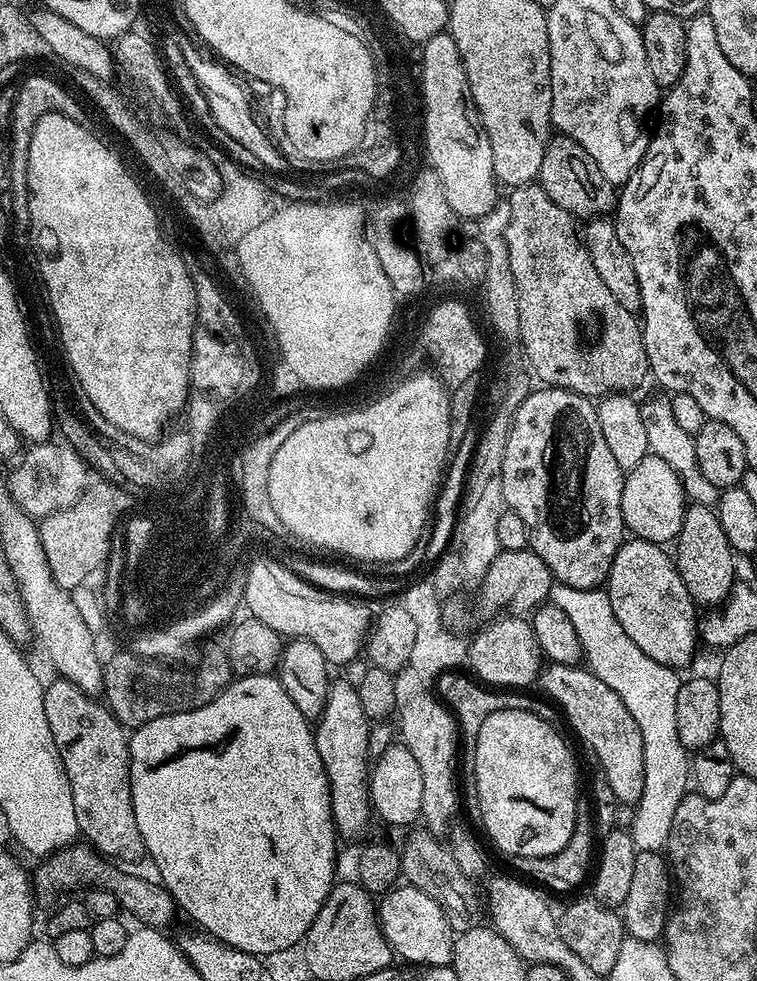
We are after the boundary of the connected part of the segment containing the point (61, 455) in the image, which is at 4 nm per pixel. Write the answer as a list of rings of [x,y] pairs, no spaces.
[[[36,442],[15,461],[10,487],[22,510],[33,518],[43,518],[78,502],[90,480],[90,469],[84,459],[67,442]]]

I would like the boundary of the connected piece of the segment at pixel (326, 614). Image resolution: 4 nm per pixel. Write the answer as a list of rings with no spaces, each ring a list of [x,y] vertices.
[[[253,559],[250,564],[249,582],[246,585],[244,604],[252,612],[251,619],[258,622],[266,622],[270,630],[274,630],[281,638],[291,638],[294,640],[305,640],[314,642],[318,650],[327,658],[329,665],[343,666],[357,659],[365,647],[370,631],[370,625],[373,623],[373,613],[368,613],[369,605],[359,598],[351,596],[336,596],[333,592],[323,592],[318,590],[310,582],[298,578],[279,559],[277,560],[259,560]]]

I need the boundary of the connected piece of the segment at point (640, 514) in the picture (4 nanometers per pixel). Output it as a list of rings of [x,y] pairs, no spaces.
[[[649,454],[625,475],[622,486],[622,518],[625,529],[635,539],[661,546],[671,545],[682,530],[685,507],[683,482],[665,459]]]

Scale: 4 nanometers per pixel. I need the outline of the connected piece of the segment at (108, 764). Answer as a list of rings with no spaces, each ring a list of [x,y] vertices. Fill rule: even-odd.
[[[56,678],[56,681],[50,683],[44,689],[44,709],[46,710],[46,722],[50,722],[50,734],[54,734],[54,742],[58,746],[58,754],[64,763],[64,772],[68,775],[70,790],[74,794],[74,814],[78,818],[78,826],[81,833],[86,837],[87,843],[101,856],[112,862],[124,862],[120,860],[144,860],[146,853],[144,843],[142,842],[142,830],[138,830],[138,822],[134,818],[134,802],[132,801],[132,787],[130,786],[130,758],[128,757],[129,733],[123,724],[116,721],[116,715],[109,710],[99,699],[96,701],[95,695],[82,691],[74,682],[63,678]]]

